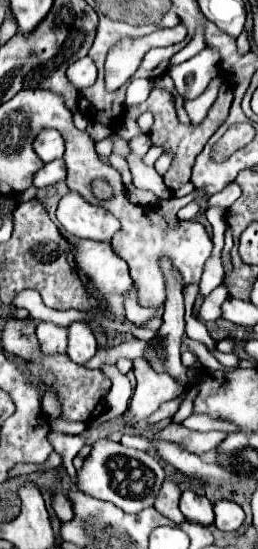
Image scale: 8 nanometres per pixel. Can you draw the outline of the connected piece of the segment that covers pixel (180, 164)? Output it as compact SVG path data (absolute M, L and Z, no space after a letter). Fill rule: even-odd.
M227 83L222 84L220 88L220 94L214 102L214 106L210 108L210 112L206 114L206 118L202 120L200 126L194 126L194 124L180 124L178 118L176 118L176 110L174 110L174 96L172 92L164 90L164 88L154 88L148 96L146 102L138 104L138 106L128 106L126 108L126 116L130 118L138 118L144 110L150 110L154 114L154 124L150 128L150 138L156 146L162 146L166 152L172 152L174 154L174 162L172 162L172 168L164 174L164 184L168 188L180 188L182 184L186 184L190 180L190 170L194 166L194 158L200 154L200 150L204 148L204 144L208 142L208 138L218 130L218 126L226 120L228 116L228 110L232 105L233 94L232 89Z

